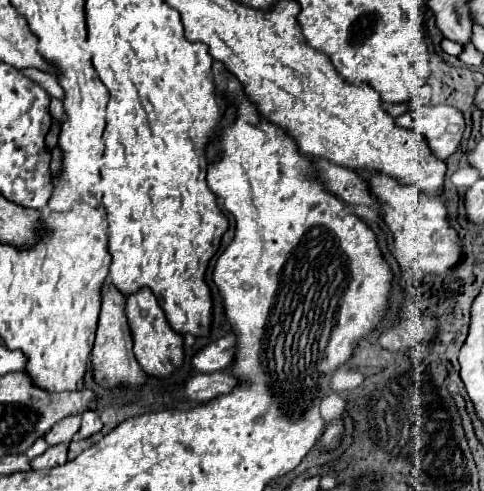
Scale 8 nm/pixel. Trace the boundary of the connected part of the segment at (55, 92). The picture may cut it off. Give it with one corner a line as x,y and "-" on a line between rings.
35,68
23,69
21,72
24,76
39,84
50,96
61,101
63,100
64,91
61,86
59,86
56,76
54,78
54,75
42,72

